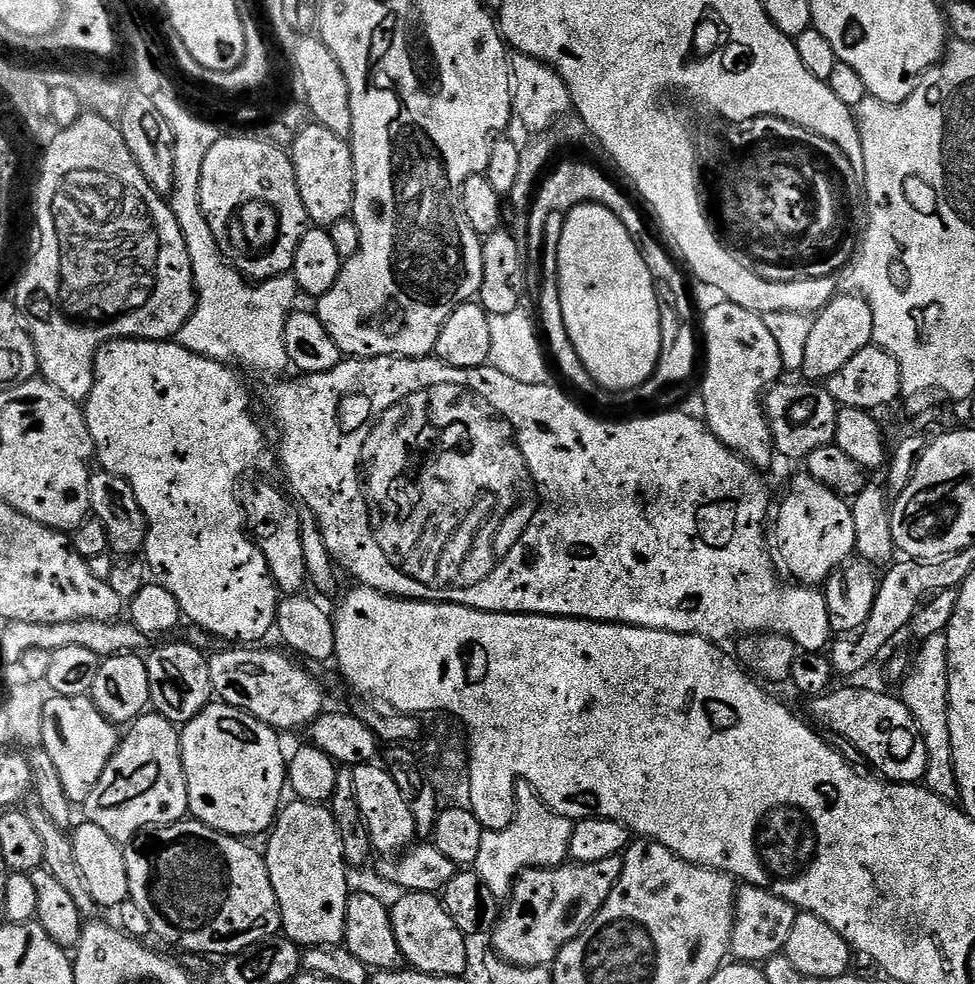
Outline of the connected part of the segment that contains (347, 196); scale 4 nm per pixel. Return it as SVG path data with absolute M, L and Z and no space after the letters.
M309 123L298 134L290 149L294 174L298 182L298 194L302 194L302 206L306 206L306 214L313 225L329 229L334 222L351 217L354 206L354 158L352 145L345 137L333 134L321 124Z

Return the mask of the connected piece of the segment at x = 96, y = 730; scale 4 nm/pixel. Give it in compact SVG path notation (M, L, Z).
M49 695L44 702L42 714L42 747L50 754L55 769L62 780L66 798L74 806L83 805L90 798L102 770L120 745L122 732L98 710L98 706L88 696Z

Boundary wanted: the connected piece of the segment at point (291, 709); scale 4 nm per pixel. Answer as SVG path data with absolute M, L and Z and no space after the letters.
M228 646L225 652L211 653L208 656L212 691L223 703L249 712L254 718L270 727L287 734L291 728L307 729L325 711L324 692L319 684L304 670L303 663L297 662L283 651L271 652L268 646Z

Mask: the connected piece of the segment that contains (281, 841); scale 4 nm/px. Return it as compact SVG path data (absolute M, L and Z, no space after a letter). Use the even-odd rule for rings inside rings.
M293 799L291 803L285 803L281 807L275 824L266 836L268 849L263 849L262 852L270 874L270 886L274 886L274 894L278 898L280 926L283 935L300 945L301 949L335 948L344 943L346 906L350 895L350 887L348 888L350 865L344 861L342 838L338 834L338 826L331 807L297 799Z

